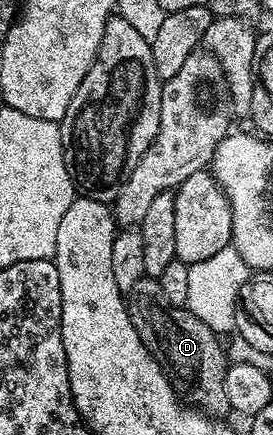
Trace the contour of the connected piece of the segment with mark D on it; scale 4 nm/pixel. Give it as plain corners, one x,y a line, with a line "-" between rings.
145,275
138,279
138,283
134,283
134,287
127,292
126,304
142,343
160,365
161,371
168,377
168,382
177,394
188,393
186,401
189,406
217,419
223,418
223,413
229,412
226,399
226,371
230,362
217,333
206,327
202,319
195,317
191,309
170,303
170,299
162,295
162,287
155,277

